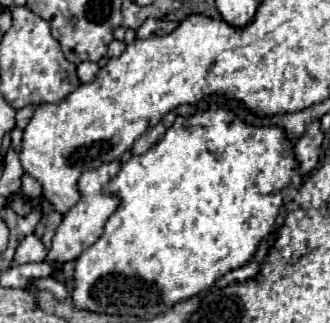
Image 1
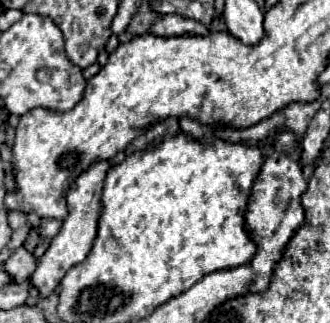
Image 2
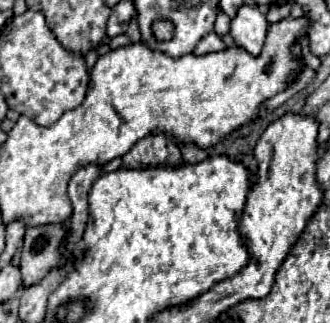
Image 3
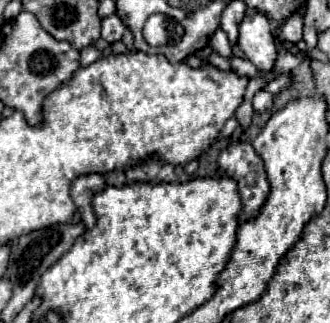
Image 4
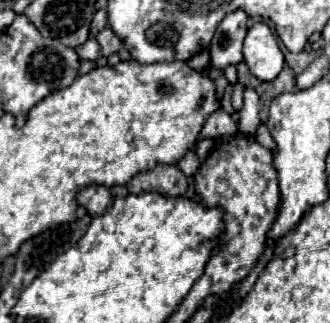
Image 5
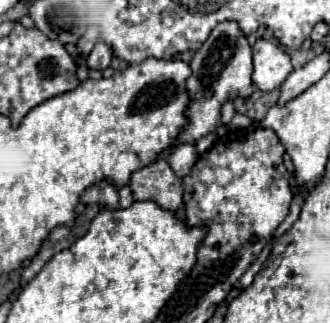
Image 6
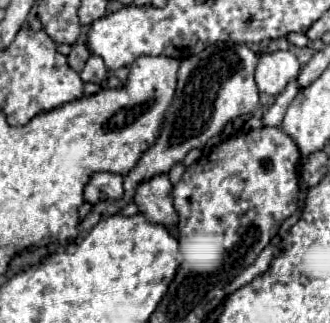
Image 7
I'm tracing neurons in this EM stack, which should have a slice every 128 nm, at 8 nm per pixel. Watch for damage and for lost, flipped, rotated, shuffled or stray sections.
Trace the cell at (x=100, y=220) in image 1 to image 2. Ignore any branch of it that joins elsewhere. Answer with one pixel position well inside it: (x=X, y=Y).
(x=68, y=249)

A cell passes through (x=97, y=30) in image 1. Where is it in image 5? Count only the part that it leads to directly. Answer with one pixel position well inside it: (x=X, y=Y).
(x=61, y=12)

